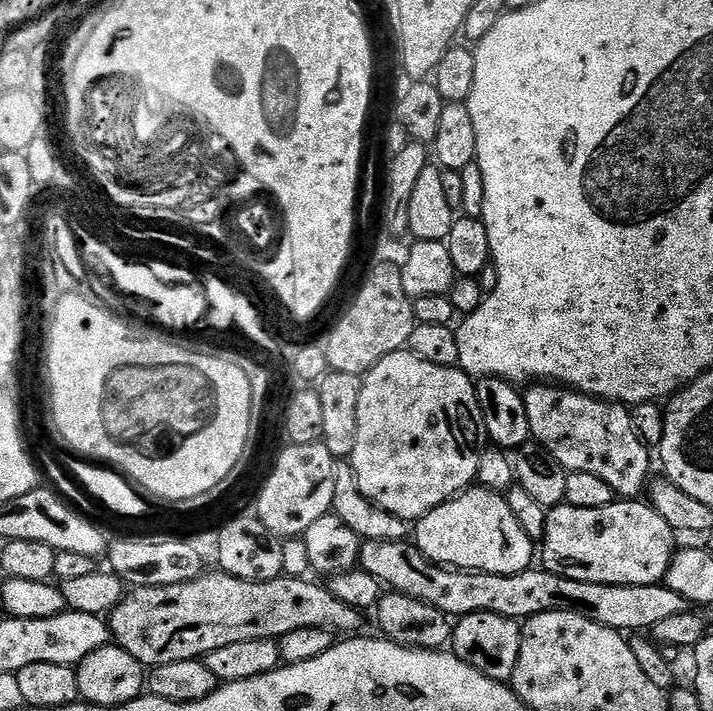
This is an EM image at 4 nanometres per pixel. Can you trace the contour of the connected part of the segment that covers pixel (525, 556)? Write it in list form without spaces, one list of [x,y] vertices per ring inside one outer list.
[[[483,486],[464,489],[415,521],[414,543],[435,564],[469,572],[518,574],[534,564],[534,541],[514,518],[507,499]]]

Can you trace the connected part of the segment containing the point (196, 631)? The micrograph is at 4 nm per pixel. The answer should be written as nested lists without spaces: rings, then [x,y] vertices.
[[[219,570],[205,571],[198,578],[194,578],[190,582],[182,582],[174,586],[154,586],[153,588],[133,587],[131,591],[125,595],[124,599],[118,602],[118,606],[107,617],[110,629],[111,639],[114,641],[115,647],[124,648],[126,654],[130,654],[139,664],[147,666],[149,669],[158,666],[166,666],[166,662],[186,662],[187,660],[199,660],[208,656],[214,650],[218,650],[222,646],[234,646],[234,642],[250,642],[251,640],[274,640],[279,641],[280,637],[291,634],[293,630],[306,630],[307,628],[327,628],[333,634],[356,634],[361,631],[360,627],[366,619],[365,613],[359,612],[356,608],[346,606],[346,602],[342,602],[338,598],[334,598],[334,594],[323,583],[315,584],[312,578],[302,576],[279,576],[273,580],[243,580],[242,578],[234,578],[230,574]]]

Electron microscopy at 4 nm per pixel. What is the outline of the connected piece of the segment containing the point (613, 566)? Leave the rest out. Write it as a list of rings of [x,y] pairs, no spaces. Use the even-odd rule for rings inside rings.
[[[620,498],[601,508],[583,508],[558,504],[548,509],[546,530],[542,547],[545,572],[553,572],[562,578],[574,578],[578,582],[598,582],[599,584],[625,584],[626,586],[646,586],[661,583],[668,575],[672,557],[678,551],[677,533],[652,509],[651,503],[640,498]]]

